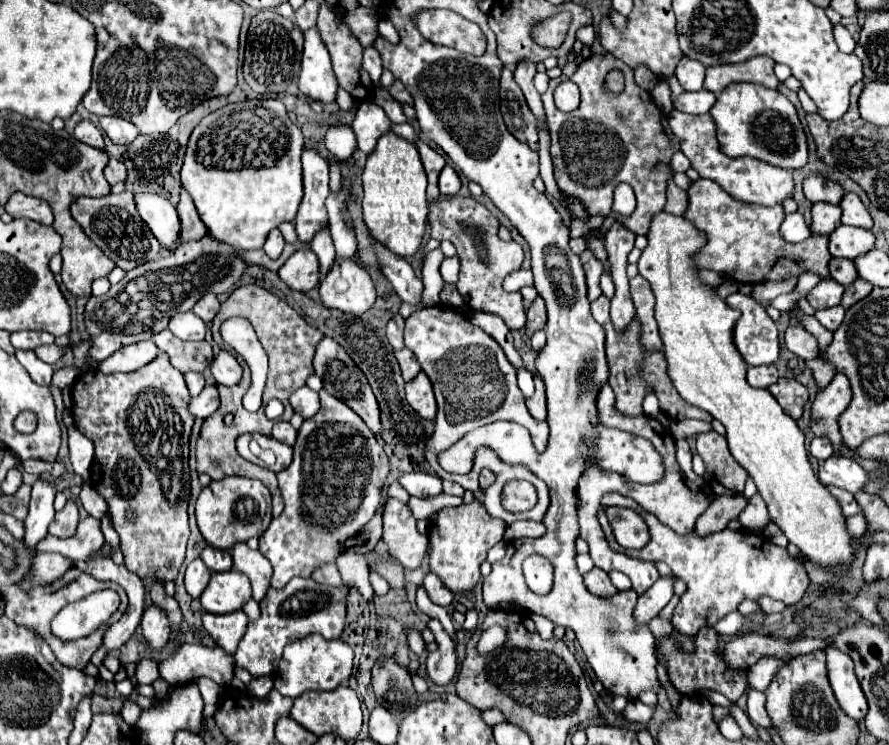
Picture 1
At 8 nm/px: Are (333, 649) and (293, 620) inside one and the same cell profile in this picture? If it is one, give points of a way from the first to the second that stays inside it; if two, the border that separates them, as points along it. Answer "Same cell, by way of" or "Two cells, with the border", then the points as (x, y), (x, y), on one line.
Two cells, with the border (272, 677), (283, 657), (284, 649), (291, 642), (296, 642), (311, 634), (320, 634), (327, 640), (341, 638)

